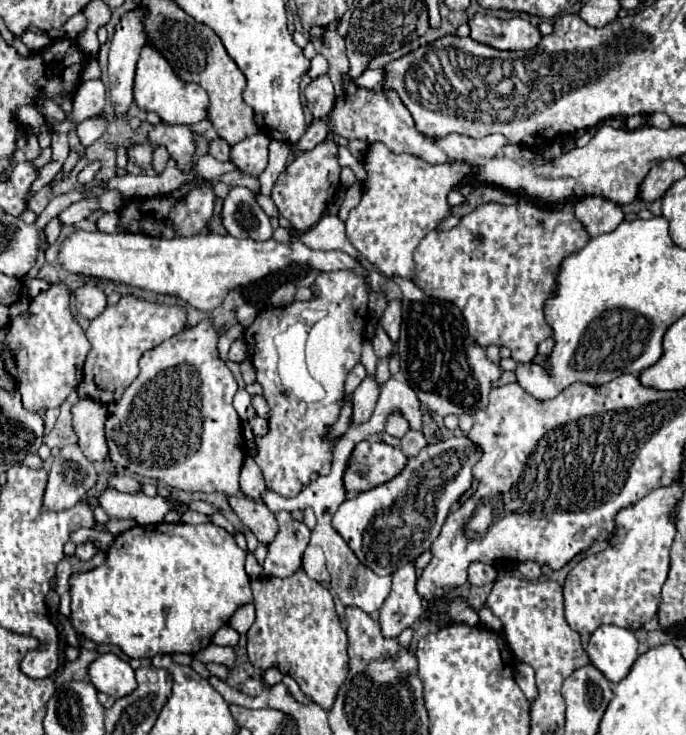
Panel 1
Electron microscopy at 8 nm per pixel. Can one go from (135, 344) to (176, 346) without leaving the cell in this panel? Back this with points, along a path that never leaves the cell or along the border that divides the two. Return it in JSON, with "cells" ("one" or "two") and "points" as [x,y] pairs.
{"cells":"two","points":[[139,372],[139,361],[144,352],[152,350],[152,348],[161,344],[164,340],[172,338],[172,336],[180,333],[186,326]]}

